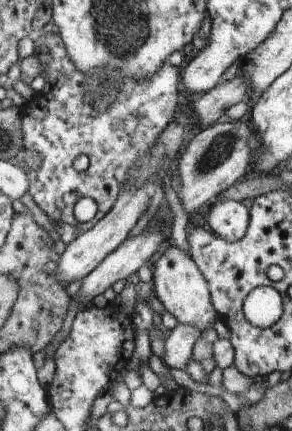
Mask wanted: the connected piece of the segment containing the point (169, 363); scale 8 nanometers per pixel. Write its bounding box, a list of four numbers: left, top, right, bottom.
[163,324,202,369]

